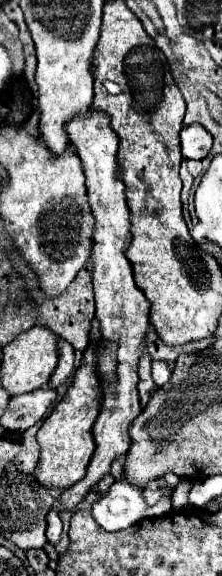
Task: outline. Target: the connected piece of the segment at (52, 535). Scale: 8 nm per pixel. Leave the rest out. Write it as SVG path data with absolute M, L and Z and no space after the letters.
M51 509L49 515L47 515L47 541L53 543L53 545L59 543L61 531L63 531L63 525L61 525L59 513L57 513L57 509Z

